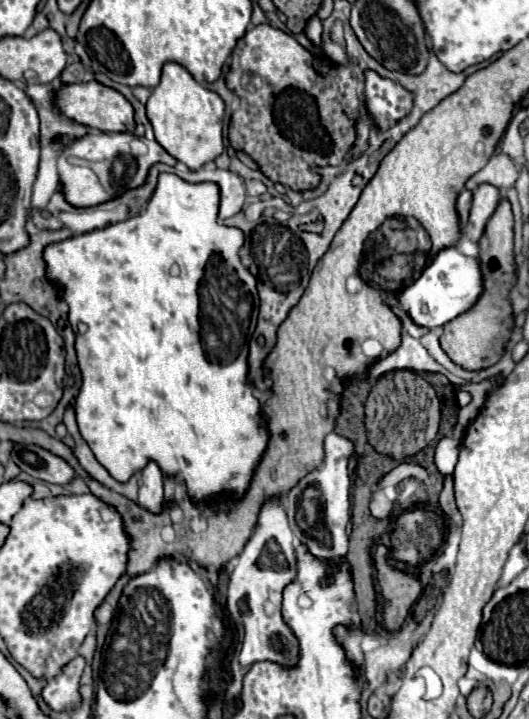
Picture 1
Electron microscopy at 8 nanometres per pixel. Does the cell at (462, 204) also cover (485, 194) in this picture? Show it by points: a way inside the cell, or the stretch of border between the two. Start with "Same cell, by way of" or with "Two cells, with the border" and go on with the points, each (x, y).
Two cells, with the border (466, 221), (469, 219), (472, 192)

